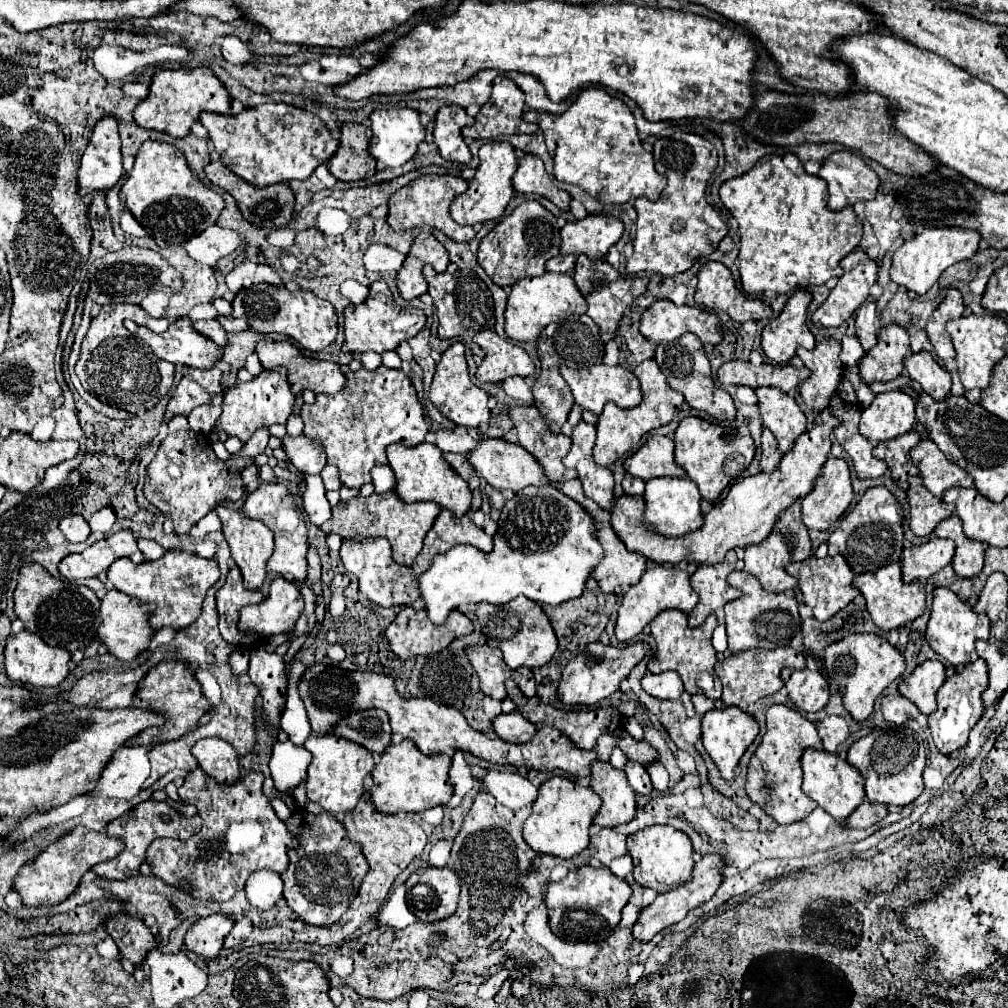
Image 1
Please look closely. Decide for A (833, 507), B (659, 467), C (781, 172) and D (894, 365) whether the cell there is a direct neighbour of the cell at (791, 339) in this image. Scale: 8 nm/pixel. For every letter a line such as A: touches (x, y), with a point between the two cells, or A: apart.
A: apart
B: apart
C: touches (796, 290)
D: apart

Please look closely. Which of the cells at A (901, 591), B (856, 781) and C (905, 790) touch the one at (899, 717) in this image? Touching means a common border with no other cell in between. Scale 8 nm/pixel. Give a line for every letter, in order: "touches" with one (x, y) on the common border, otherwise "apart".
A: apart
B: apart
C: touches (895, 724)

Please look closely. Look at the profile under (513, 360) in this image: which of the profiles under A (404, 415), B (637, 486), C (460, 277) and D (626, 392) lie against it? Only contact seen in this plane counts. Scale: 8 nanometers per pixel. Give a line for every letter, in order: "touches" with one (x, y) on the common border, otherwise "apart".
A: apart
B: apart
C: touches (480, 332)
D: apart

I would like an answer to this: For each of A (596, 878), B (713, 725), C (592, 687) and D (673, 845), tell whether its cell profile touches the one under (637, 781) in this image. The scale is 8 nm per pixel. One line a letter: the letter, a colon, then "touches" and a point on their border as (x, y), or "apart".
A: apart
B: apart
C: apart
D: apart

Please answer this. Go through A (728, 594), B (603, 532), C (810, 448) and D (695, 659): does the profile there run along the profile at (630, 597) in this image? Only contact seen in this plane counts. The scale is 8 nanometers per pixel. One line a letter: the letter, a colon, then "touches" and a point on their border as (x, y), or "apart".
A: touches (695, 592)
B: touches (636, 582)
C: touches (669, 564)
D: touches (668, 609)

